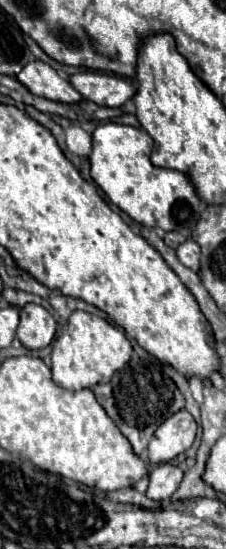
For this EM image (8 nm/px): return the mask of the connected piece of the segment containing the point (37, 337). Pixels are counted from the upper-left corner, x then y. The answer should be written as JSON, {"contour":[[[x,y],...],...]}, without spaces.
{"contour":[[[25,304],[19,310],[19,314],[21,314],[21,322],[17,328],[17,338],[25,348],[39,350],[53,342],[57,324],[55,318],[43,306]]]}

